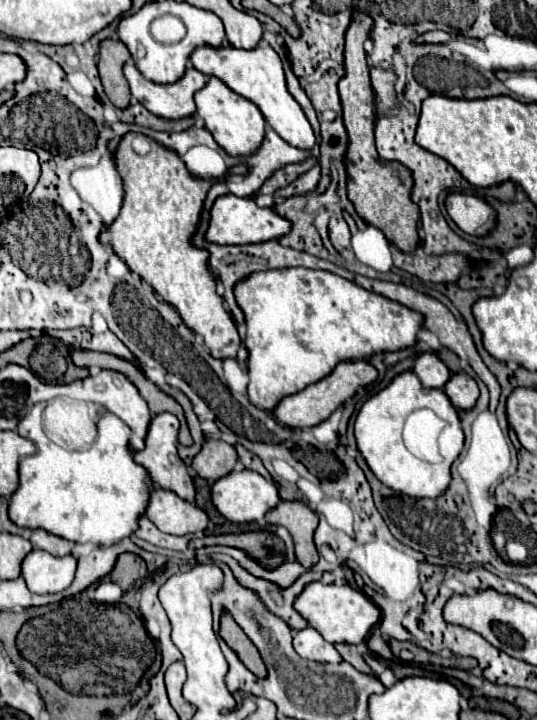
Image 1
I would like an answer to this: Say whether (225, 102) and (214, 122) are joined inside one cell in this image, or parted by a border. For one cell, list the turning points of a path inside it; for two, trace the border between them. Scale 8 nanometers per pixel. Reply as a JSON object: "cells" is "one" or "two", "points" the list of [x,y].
{"cells":"one","points":[[233,121]]}

